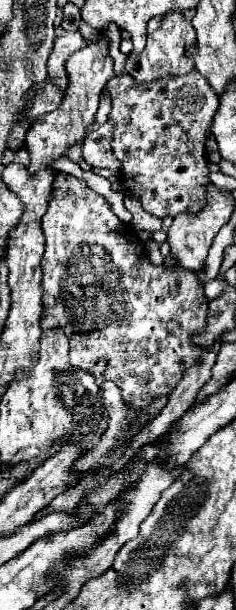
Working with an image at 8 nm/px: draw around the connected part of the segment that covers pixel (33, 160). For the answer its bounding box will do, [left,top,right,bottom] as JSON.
[26,37,114,175]

